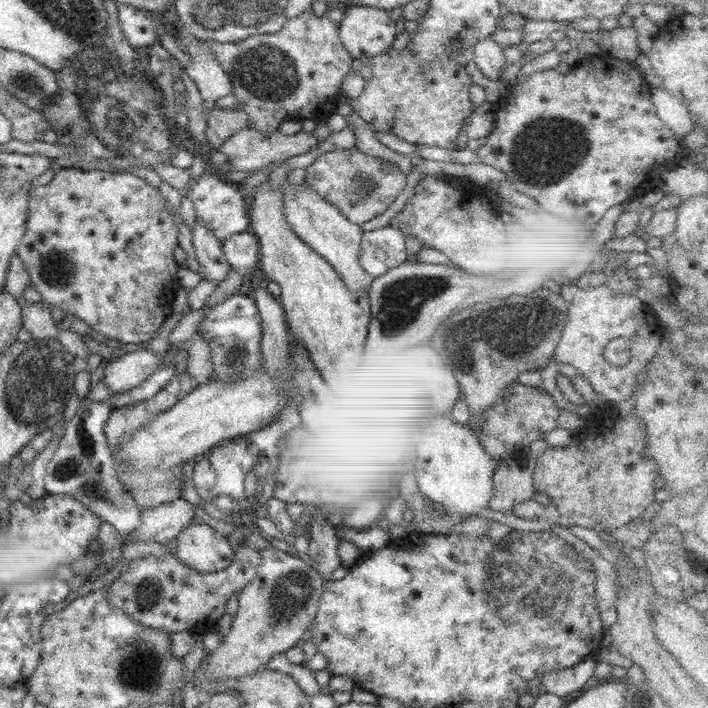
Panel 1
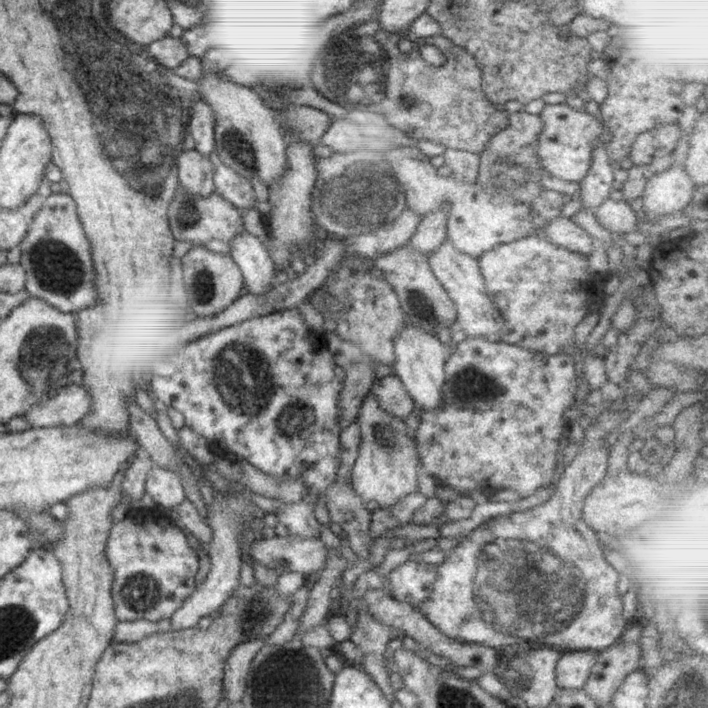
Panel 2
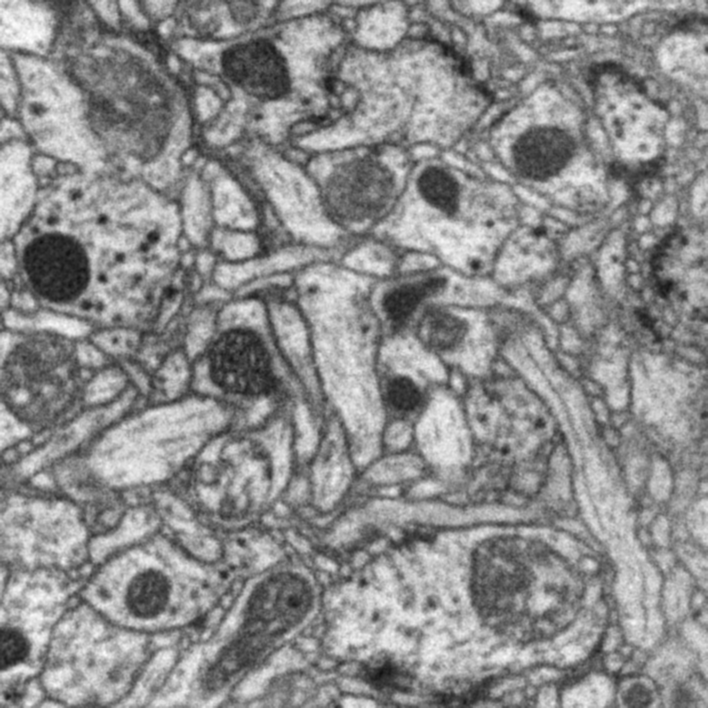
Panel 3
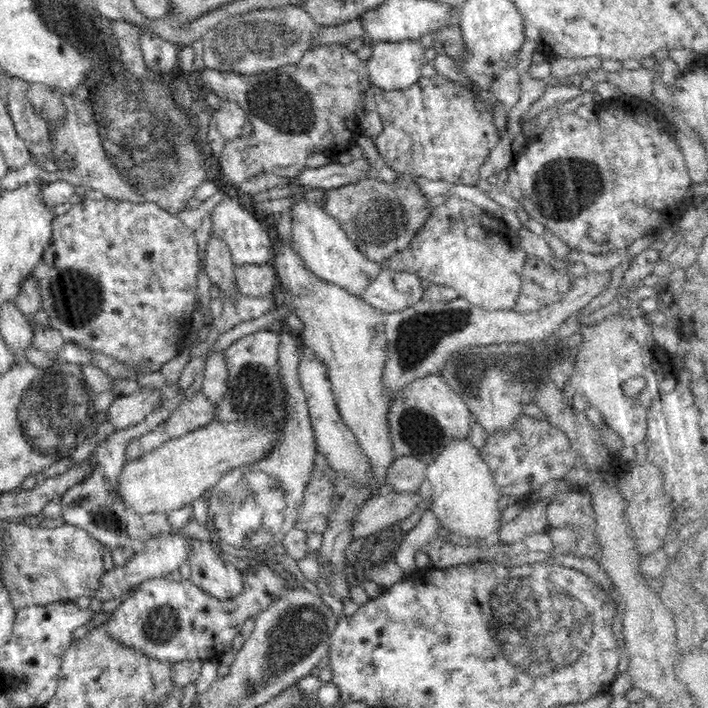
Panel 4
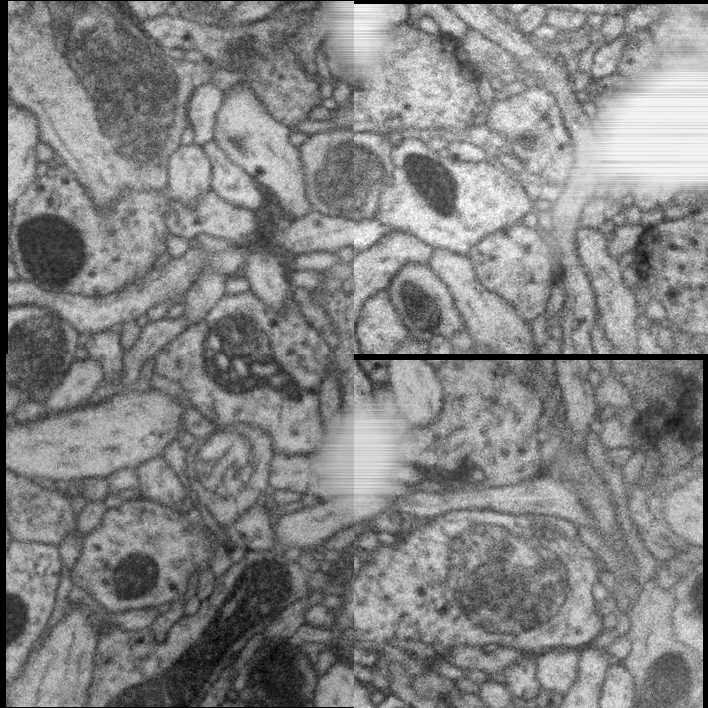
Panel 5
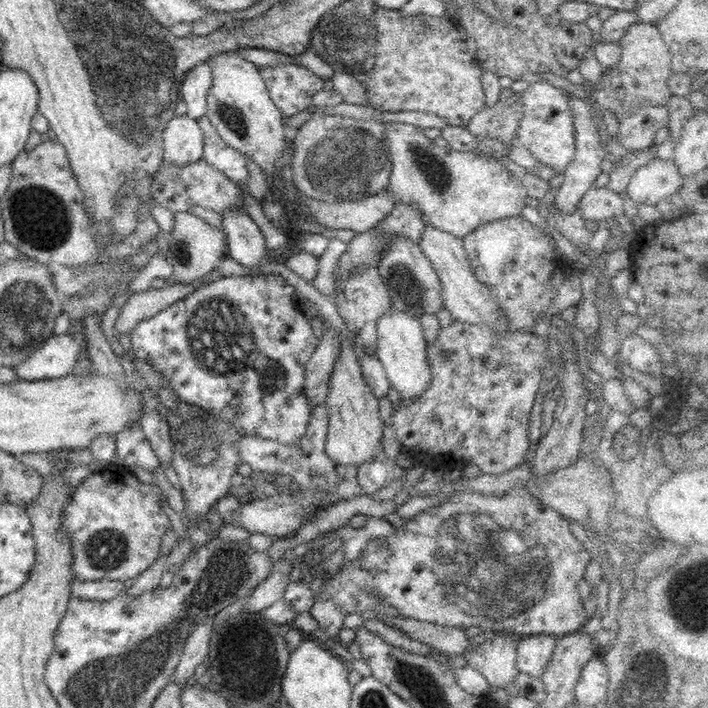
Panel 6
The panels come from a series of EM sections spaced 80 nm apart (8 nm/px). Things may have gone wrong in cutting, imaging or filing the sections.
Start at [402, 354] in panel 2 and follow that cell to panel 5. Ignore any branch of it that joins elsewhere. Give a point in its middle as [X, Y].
[419, 396]

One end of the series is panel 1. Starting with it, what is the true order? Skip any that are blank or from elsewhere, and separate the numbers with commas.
1, 4, 3, 5, 6, 2

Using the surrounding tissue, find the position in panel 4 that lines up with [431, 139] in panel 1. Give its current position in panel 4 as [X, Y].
[451, 174]

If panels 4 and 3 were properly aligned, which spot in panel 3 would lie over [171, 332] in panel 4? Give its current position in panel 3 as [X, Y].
[154, 301]

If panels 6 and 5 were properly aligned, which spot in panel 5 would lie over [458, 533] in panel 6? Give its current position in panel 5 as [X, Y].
[473, 547]

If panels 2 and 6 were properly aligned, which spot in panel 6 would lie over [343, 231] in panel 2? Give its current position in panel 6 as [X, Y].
[328, 199]

